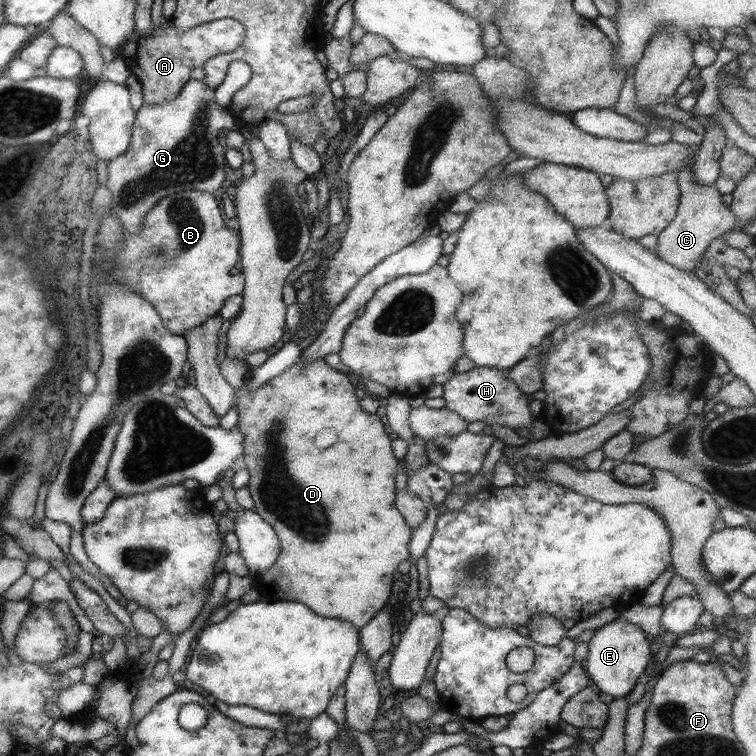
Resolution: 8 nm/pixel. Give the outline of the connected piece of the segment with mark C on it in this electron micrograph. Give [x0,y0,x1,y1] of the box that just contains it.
[656,160,737,271]

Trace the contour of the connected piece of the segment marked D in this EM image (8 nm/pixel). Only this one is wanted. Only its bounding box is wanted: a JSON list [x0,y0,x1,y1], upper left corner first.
[236,356,412,629]

